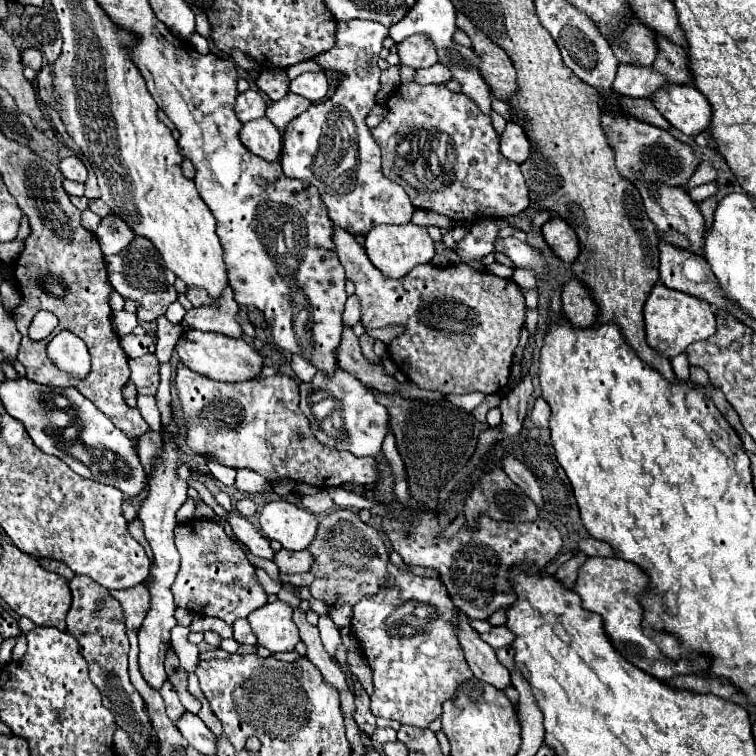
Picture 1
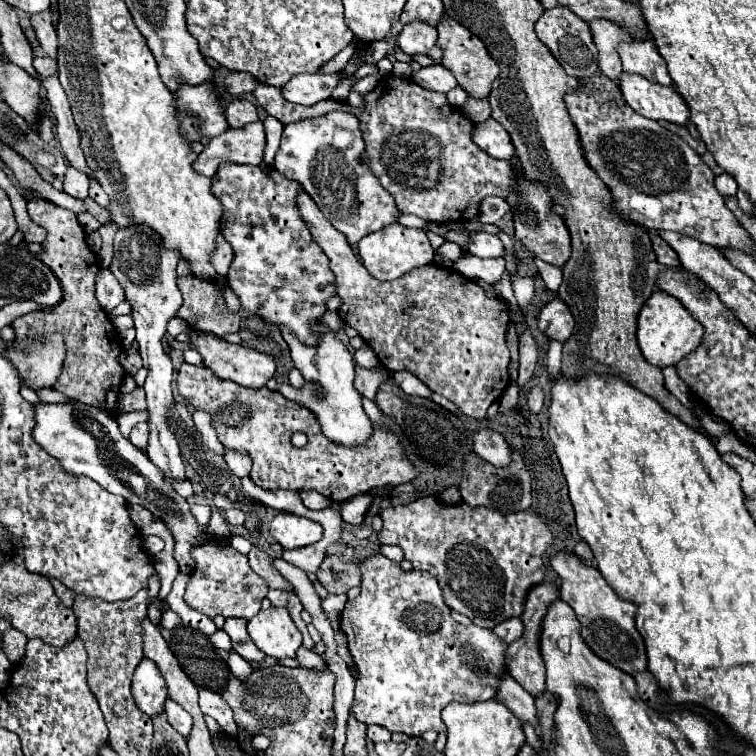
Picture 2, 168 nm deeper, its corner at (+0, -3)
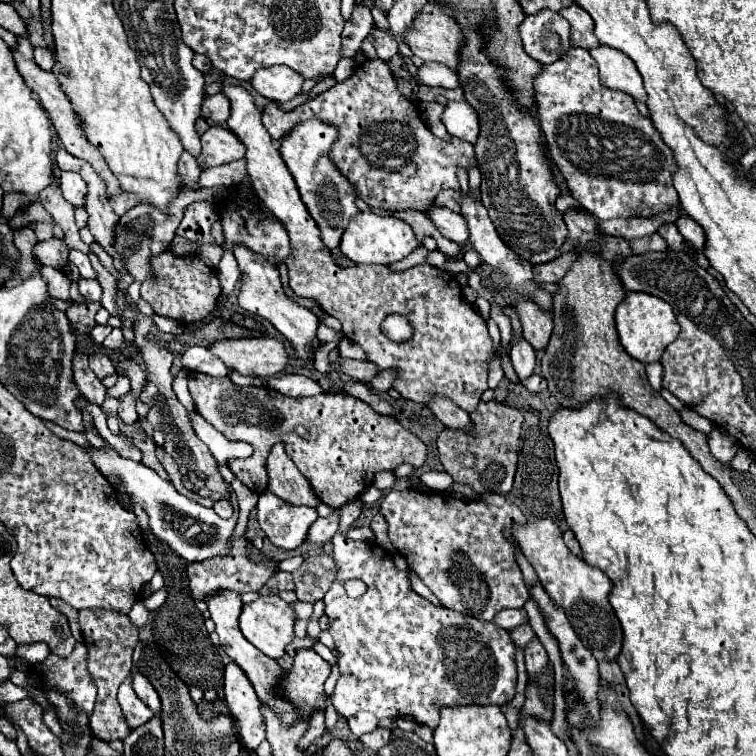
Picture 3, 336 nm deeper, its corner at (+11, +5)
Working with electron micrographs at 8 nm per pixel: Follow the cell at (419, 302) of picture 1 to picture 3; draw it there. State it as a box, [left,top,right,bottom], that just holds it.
[222,85,494,413]

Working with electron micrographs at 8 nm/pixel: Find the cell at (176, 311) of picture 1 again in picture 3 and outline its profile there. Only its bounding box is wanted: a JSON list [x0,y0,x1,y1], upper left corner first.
[182,347,228,377]

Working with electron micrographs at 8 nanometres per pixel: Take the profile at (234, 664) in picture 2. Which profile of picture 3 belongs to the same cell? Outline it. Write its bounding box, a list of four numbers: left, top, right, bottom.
[224,661,264,751]

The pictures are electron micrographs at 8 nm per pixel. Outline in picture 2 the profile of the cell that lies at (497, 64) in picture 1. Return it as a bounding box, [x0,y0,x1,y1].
[437,15,499,99]

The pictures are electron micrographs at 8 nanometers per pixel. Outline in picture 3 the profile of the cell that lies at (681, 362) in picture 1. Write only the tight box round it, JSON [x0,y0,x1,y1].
[646,363,664,391]

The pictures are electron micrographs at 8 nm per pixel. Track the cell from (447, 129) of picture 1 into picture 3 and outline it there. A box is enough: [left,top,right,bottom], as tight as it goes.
[262,59,476,211]

